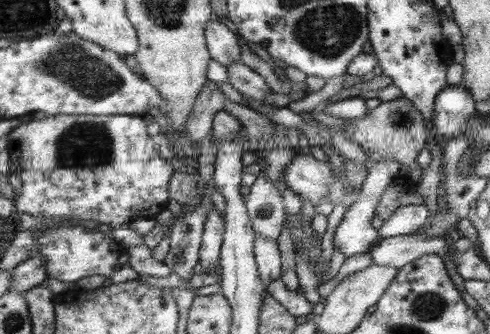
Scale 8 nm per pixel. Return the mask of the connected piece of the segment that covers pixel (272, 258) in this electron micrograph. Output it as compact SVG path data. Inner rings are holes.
M256 235L254 255L258 262L258 272L268 285L273 279L279 278L282 268L282 257L278 243L271 238Z

